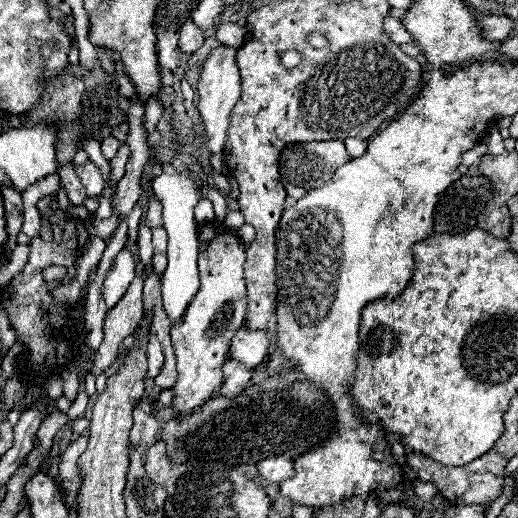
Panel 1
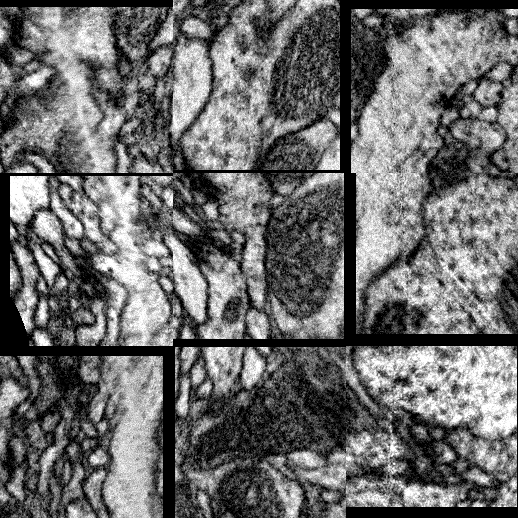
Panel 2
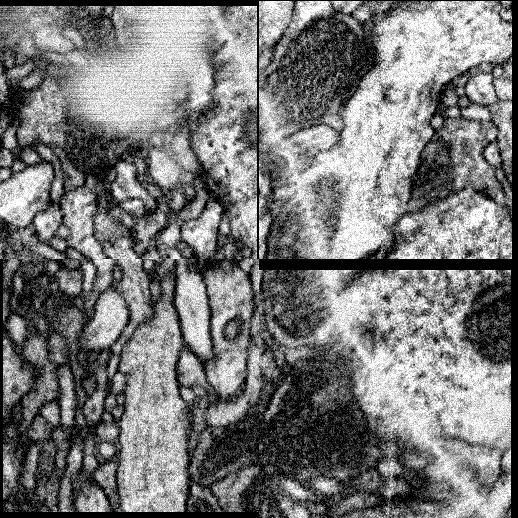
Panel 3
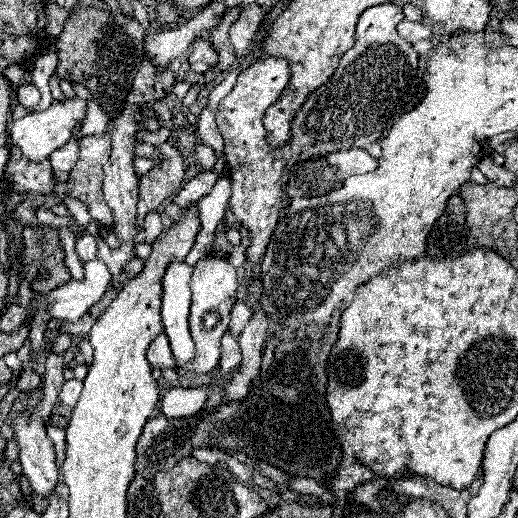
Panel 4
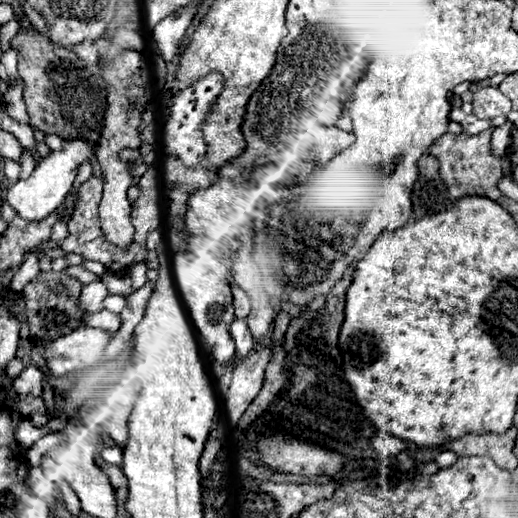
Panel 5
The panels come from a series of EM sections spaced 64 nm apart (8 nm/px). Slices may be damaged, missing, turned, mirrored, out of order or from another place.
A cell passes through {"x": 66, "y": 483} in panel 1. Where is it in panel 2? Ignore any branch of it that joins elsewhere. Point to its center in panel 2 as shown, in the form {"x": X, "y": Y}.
{"x": 92, "y": 488}

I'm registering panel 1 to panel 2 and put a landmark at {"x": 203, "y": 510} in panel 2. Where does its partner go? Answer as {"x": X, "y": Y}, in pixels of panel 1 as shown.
{"x": 160, "y": 512}

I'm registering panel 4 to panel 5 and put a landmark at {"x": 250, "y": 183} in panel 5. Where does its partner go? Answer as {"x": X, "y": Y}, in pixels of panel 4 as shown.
{"x": 285, "y": 176}

